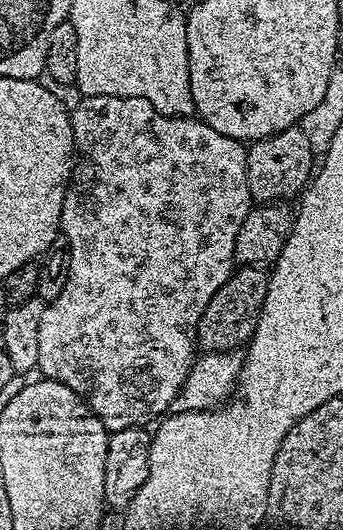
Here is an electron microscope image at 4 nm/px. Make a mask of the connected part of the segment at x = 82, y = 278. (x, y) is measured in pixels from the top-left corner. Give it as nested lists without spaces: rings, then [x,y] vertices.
[[[83,96],[80,106],[69,109],[69,113],[76,163],[74,171],[70,173],[70,185],[66,187],[60,229],[64,240],[66,236],[64,244],[70,254],[68,282],[64,282],[64,291],[47,303],[44,318],[40,318],[40,358],[37,371],[45,379],[55,380],[71,388],[81,400],[86,401],[96,418],[100,418],[107,432],[111,433],[128,426],[149,425],[149,420],[157,421],[163,414],[169,413],[188,378],[196,359],[200,314],[204,314],[204,306],[212,302],[212,294],[216,294],[216,290],[220,290],[220,286],[228,282],[236,267],[236,234],[240,234],[240,226],[244,226],[244,218],[248,218],[252,207],[246,169],[247,145],[241,140],[216,134],[212,126],[200,119],[160,114],[154,109],[152,102],[144,98]]]

